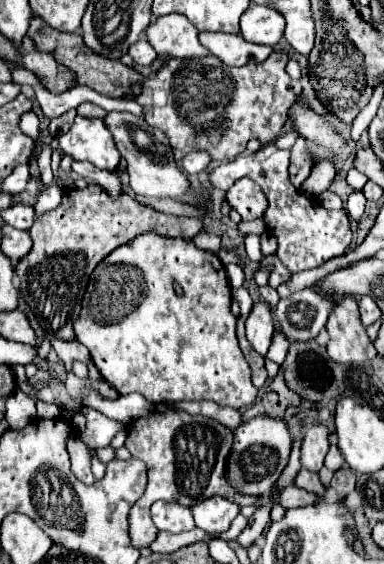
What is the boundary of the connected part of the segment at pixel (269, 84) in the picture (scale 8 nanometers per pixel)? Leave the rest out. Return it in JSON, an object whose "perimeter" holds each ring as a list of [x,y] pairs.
{"perimeter":[[[274,51],[264,63],[248,63],[244,67],[228,67],[214,55],[206,55],[200,59],[170,59],[156,73],[144,79],[144,91],[140,97],[136,97],[136,101],[144,107],[146,123],[150,127],[162,129],[168,135],[174,159],[182,161],[186,153],[202,149],[210,153],[212,161],[232,161],[246,149],[246,143],[250,139],[258,139],[262,145],[266,145],[280,135],[290,107],[302,91],[300,83],[288,77],[286,61],[288,55],[280,51]]]}

